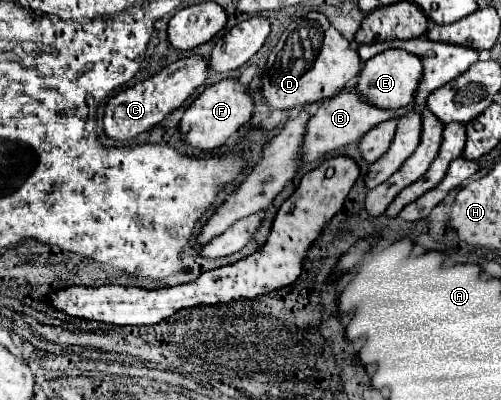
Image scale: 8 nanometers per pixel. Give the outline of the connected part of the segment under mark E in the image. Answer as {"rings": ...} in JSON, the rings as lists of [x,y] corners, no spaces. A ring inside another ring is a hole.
{"rings":[[[388,49],[364,63],[356,81],[356,91],[376,107],[398,109],[414,101],[414,93],[418,91],[420,81],[422,81],[422,61],[402,49]]]}

